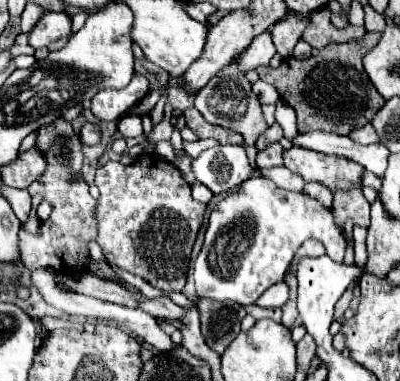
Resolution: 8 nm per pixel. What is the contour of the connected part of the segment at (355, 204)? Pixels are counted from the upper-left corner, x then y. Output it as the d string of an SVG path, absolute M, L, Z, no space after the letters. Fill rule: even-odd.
M351 185L349 189L335 189L331 211L339 229L343 229L347 221L369 227L369 203L357 185Z

